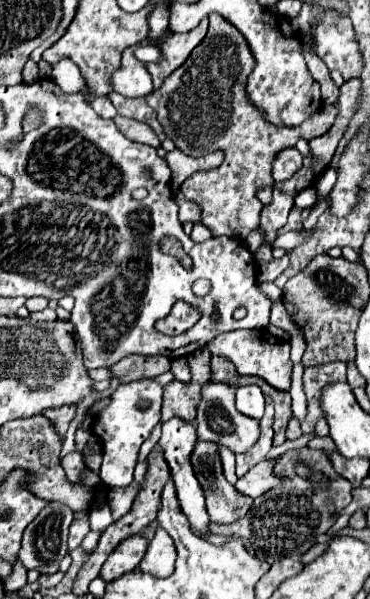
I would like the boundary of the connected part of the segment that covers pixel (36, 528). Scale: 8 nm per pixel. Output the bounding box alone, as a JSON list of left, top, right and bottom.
[20,502,72,574]

